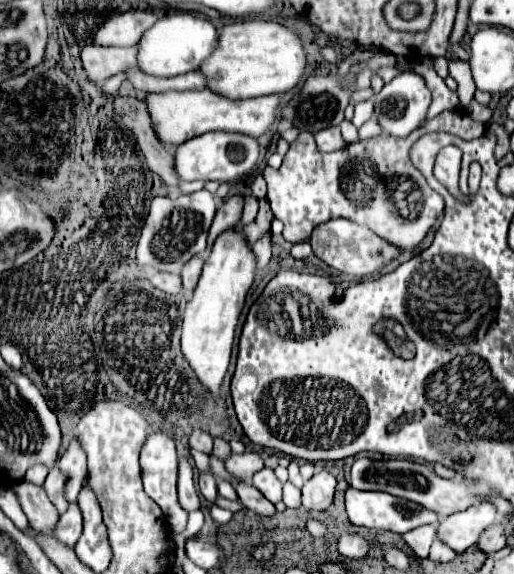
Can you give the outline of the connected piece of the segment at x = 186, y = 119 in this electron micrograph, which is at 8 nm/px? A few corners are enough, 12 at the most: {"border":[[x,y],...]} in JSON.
{"border":[[209,89],[147,95],[163,143],[209,131],[261,137],[281,95],[227,99]]}

